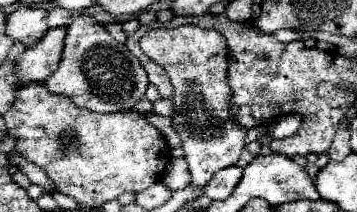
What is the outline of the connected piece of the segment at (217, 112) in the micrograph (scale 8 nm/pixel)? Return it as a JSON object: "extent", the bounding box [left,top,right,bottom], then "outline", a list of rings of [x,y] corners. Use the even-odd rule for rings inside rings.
{"extent":[139,24,246,186],"outline":[[[186,24],[172,30],[168,28],[150,30],[146,36],[142,36],[139,45],[142,52],[148,58],[156,60],[170,76],[170,82],[174,86],[174,110],[176,110],[172,124],[184,142],[184,152],[186,152],[190,174],[192,174],[192,184],[206,186],[218,170],[236,164],[236,160],[240,158],[244,150],[244,138],[246,138],[246,130],[240,128],[234,120],[230,120],[230,86],[226,80],[226,68],[228,68],[226,40],[222,40],[222,36],[216,30],[204,30],[200,26]]]}

